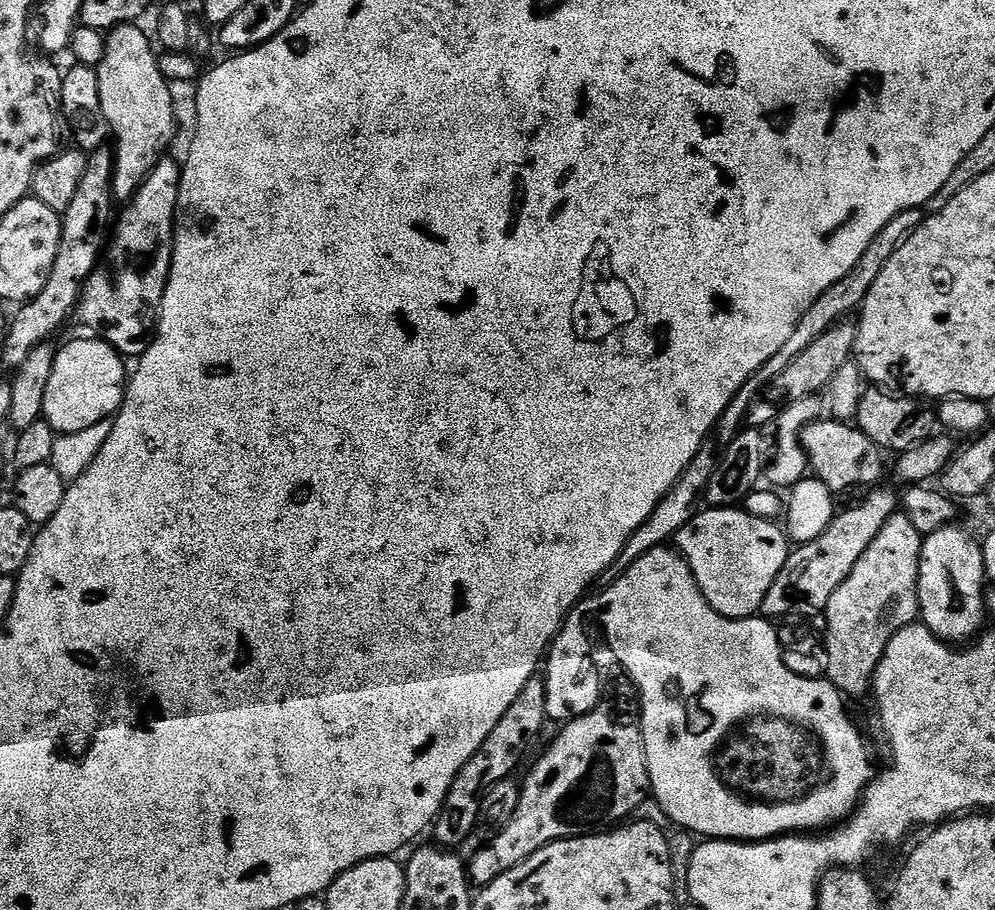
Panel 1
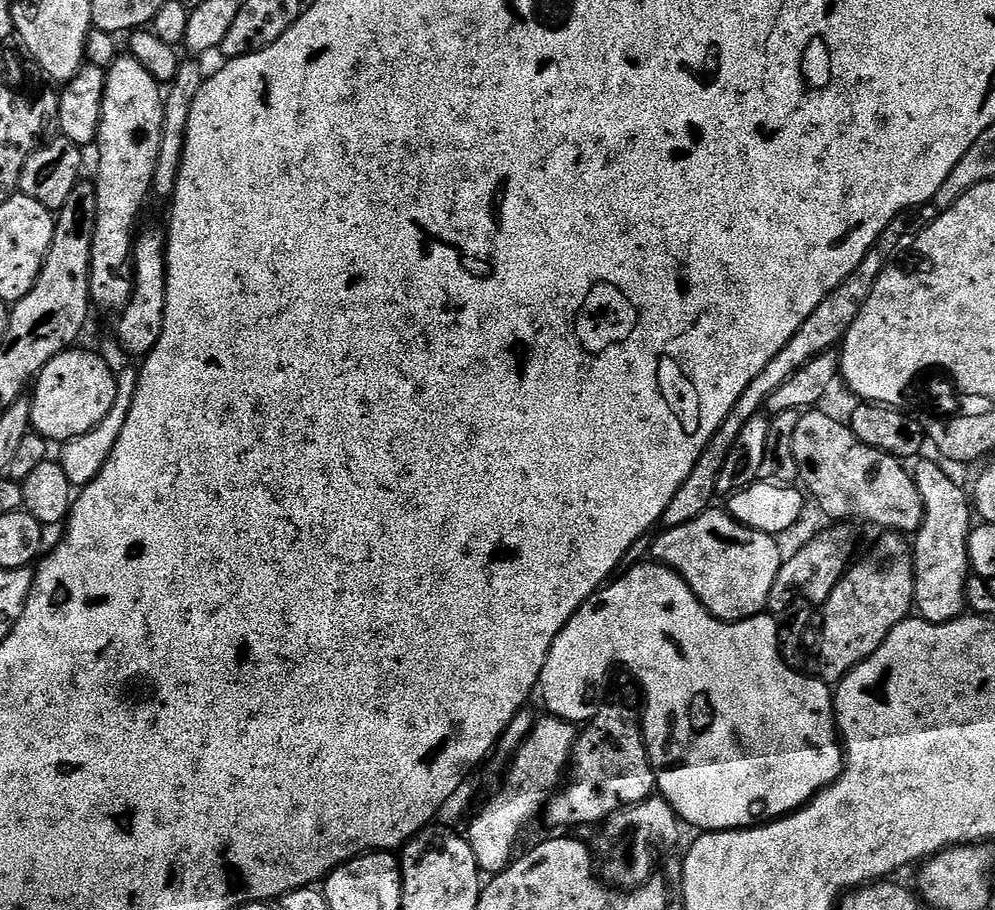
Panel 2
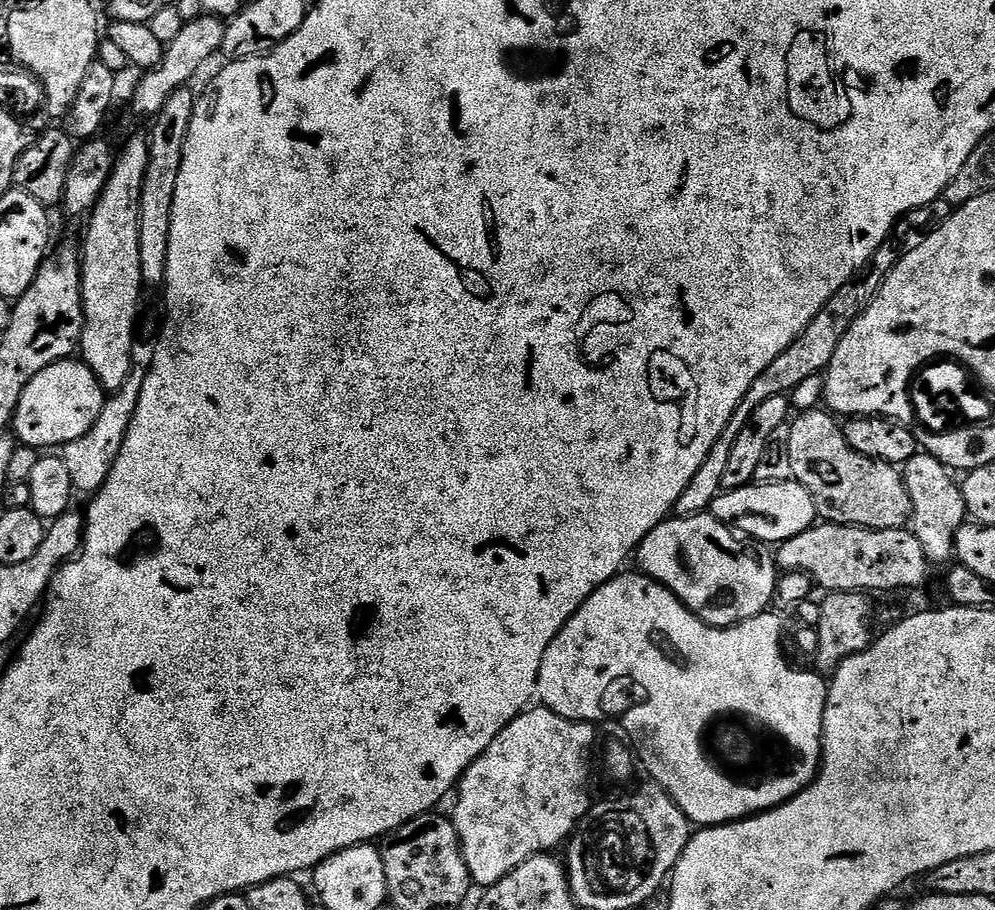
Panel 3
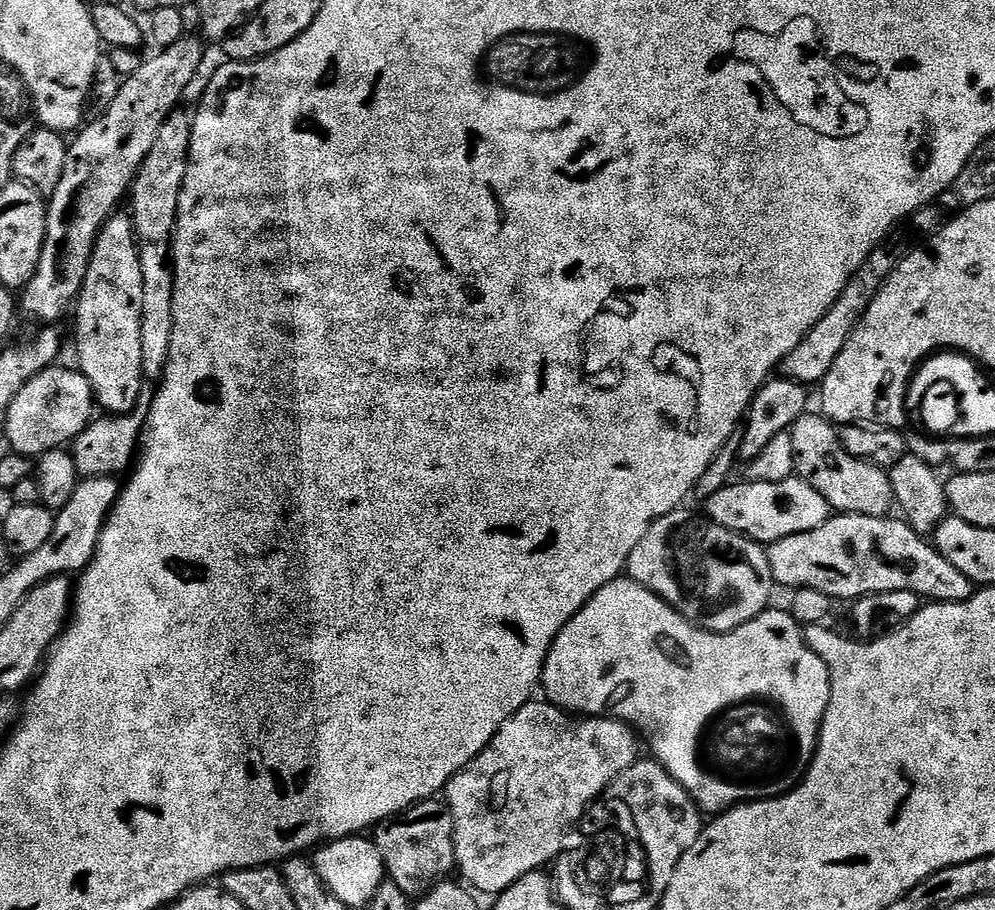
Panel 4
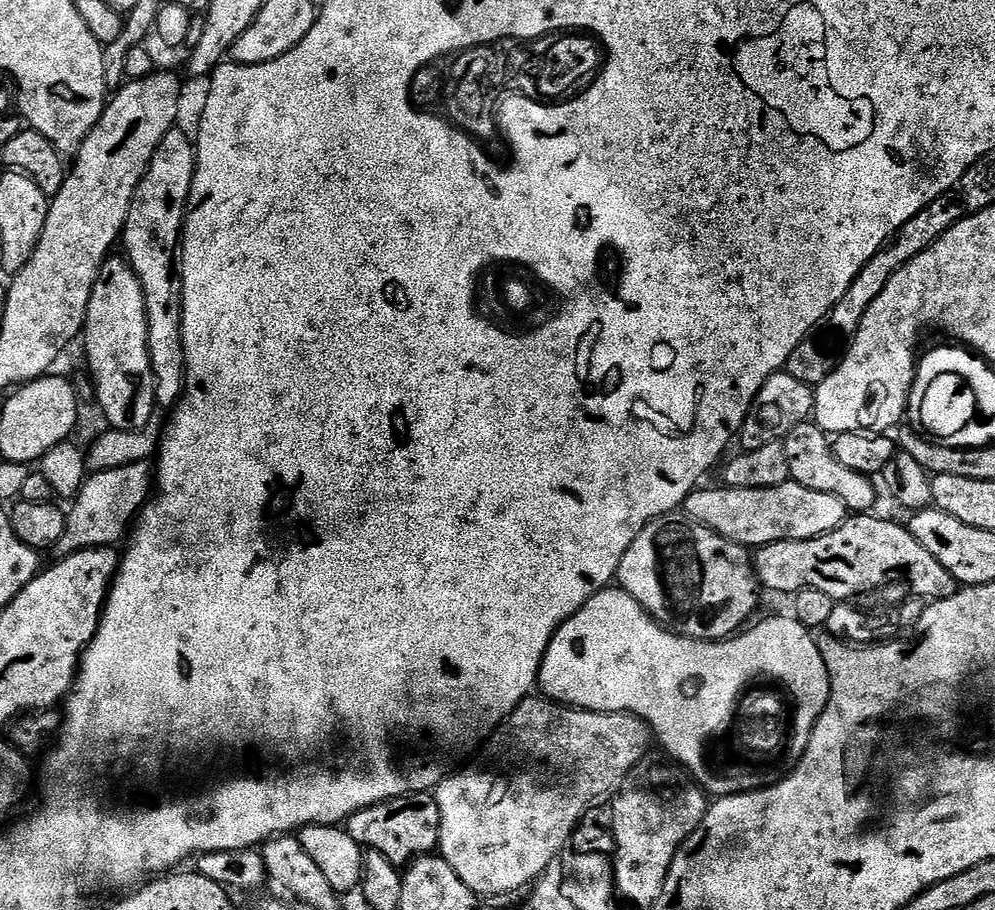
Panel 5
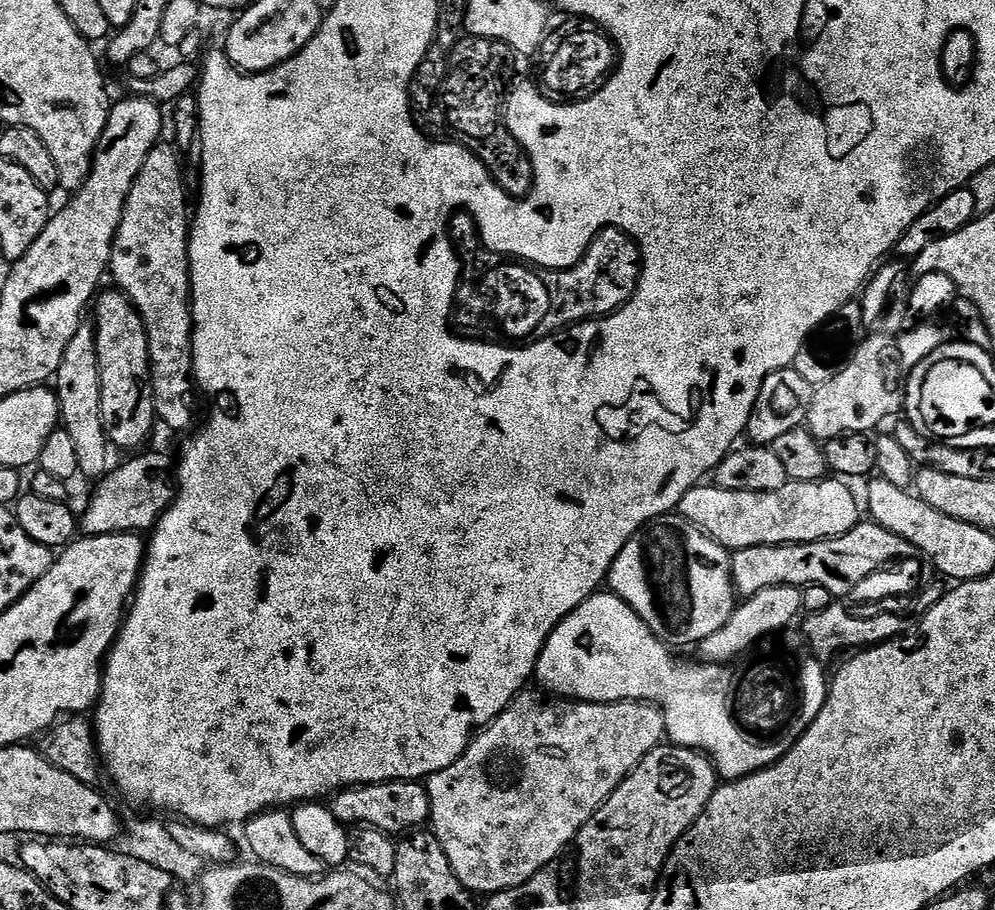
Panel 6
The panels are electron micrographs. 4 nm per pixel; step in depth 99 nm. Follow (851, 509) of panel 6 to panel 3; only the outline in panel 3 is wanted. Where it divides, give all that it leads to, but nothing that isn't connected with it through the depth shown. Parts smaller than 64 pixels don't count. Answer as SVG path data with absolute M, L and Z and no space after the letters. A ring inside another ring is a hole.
M793 479L777 484L753 482L738 490L721 491L712 504L710 515L721 520L726 527L759 540L765 546L779 546L813 527L818 520L814 498Z

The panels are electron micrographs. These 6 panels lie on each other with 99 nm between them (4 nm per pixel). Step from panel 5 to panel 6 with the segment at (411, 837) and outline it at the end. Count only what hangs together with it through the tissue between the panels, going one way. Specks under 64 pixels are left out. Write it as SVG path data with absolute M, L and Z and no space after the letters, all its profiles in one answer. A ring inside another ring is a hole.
M391 780L385 784L362 784L359 788L346 788L331 797L330 807L334 818L338 818L345 826L367 826L377 828L389 834L408 834L429 823L432 815L427 787L414 780Z

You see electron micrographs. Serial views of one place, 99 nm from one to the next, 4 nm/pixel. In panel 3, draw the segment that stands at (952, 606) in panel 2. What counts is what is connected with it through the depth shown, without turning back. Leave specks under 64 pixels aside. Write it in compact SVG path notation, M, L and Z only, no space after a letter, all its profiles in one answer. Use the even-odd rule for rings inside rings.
M917 454L906 461L902 466L902 475L912 503L910 531L918 538L928 561L933 565L947 565L954 556L958 530L968 516L964 489L946 465L927 454Z

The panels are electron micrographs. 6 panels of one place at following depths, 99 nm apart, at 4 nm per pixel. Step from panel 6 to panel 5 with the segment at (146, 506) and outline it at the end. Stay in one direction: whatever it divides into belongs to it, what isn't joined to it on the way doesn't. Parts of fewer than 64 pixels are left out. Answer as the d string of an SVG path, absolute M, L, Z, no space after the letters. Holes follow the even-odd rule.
M148 462L118 466L118 470L92 472L66 512L66 530L58 538L54 552L63 558L87 548L111 548L129 535L134 521L154 492L154 468Z

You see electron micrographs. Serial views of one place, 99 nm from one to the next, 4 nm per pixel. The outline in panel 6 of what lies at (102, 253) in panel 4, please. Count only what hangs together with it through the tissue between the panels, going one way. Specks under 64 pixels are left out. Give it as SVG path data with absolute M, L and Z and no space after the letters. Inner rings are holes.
M111 290L111 291L112 292L101 291L99 293L99 295L97 295L95 297L95 300L94 300L94 312L95 312L95 308L96 308L96 317L94 317L94 323L96 326L96 349L98 350L98 370L102 374L102 422L104 423L104 429L106 430L106 434L108 435L109 445L116 447L116 444L117 444L117 446L120 448L136 448L137 447L136 449L139 449L141 446L144 446L144 445L139 446L139 444L144 444L147 442L148 435L150 435L152 432L152 427L154 427L154 426L157 427L157 424L158 424L158 421L156 419L156 403L154 402L154 386L152 385L152 357L151 357L149 350L148 350L148 331L146 331L144 329L144 320L142 317L140 317L139 309L137 309L135 307L135 305L132 304L131 297L129 297L127 295L127 293L125 293L124 291L121 291L121 290Z

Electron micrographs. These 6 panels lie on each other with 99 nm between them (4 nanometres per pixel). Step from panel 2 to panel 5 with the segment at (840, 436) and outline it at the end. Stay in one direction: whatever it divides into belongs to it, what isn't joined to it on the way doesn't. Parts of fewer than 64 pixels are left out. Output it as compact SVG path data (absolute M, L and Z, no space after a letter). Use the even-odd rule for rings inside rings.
M805 422L794 426L783 441L786 450L786 466L791 483L801 484L810 490L818 490L826 494L834 494L844 503L845 509L852 514L868 514L876 504L876 488L869 477L842 466L838 458L834 458L829 433L824 432L814 422Z

